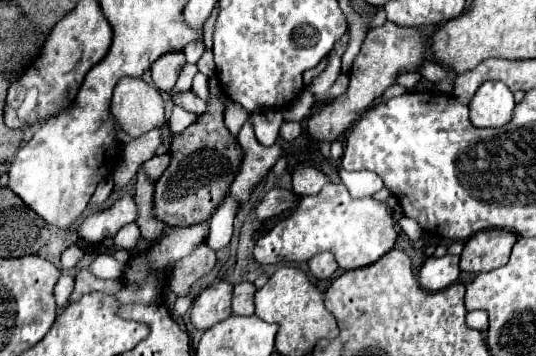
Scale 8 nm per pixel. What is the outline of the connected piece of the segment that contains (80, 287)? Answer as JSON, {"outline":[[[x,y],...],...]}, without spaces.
{"outline":[[[81,269],[75,277],[75,291],[71,293],[71,301],[77,301],[79,297],[83,297],[85,293],[91,291],[103,291],[103,293],[117,293],[123,287],[123,283],[119,279],[115,281],[105,281],[99,279],[91,273],[91,269]]]}

